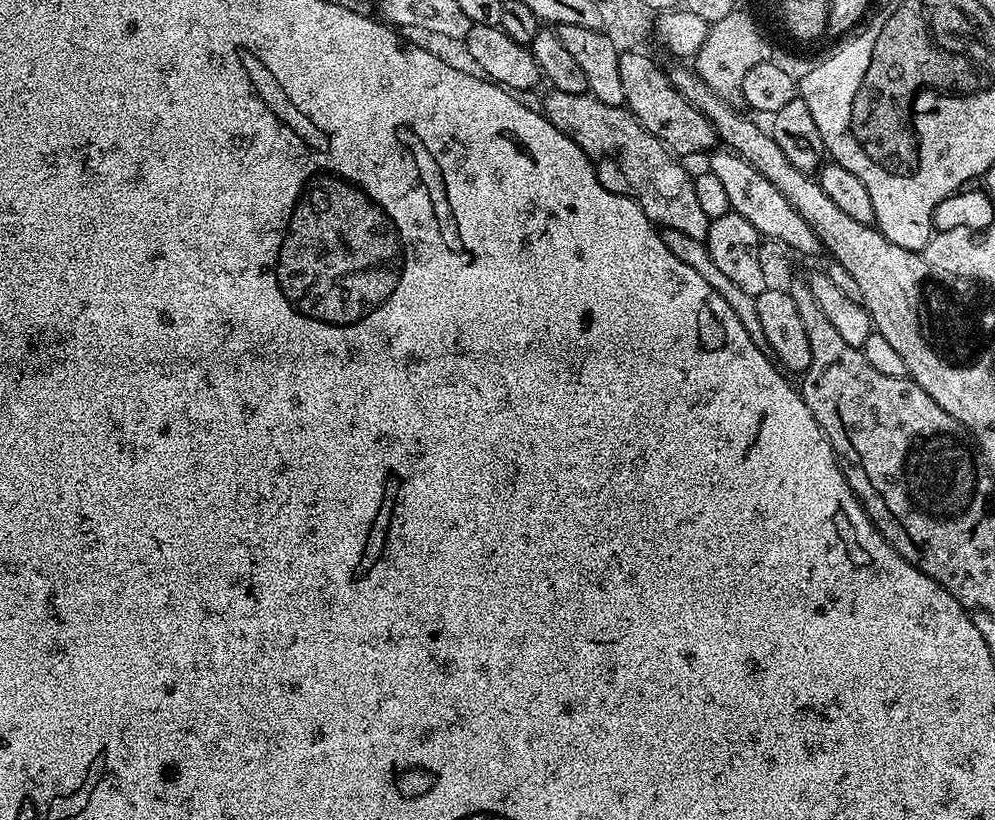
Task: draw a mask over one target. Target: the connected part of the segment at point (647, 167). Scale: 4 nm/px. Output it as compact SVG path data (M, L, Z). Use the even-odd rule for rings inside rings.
M549 91L542 111L562 134L566 134L596 165L596 177L606 190L629 196L636 205L661 229L680 230L689 238L707 241L708 216L694 194L694 176L683 168L681 161L654 138L632 117L624 106L606 106L591 92L566 94Z

